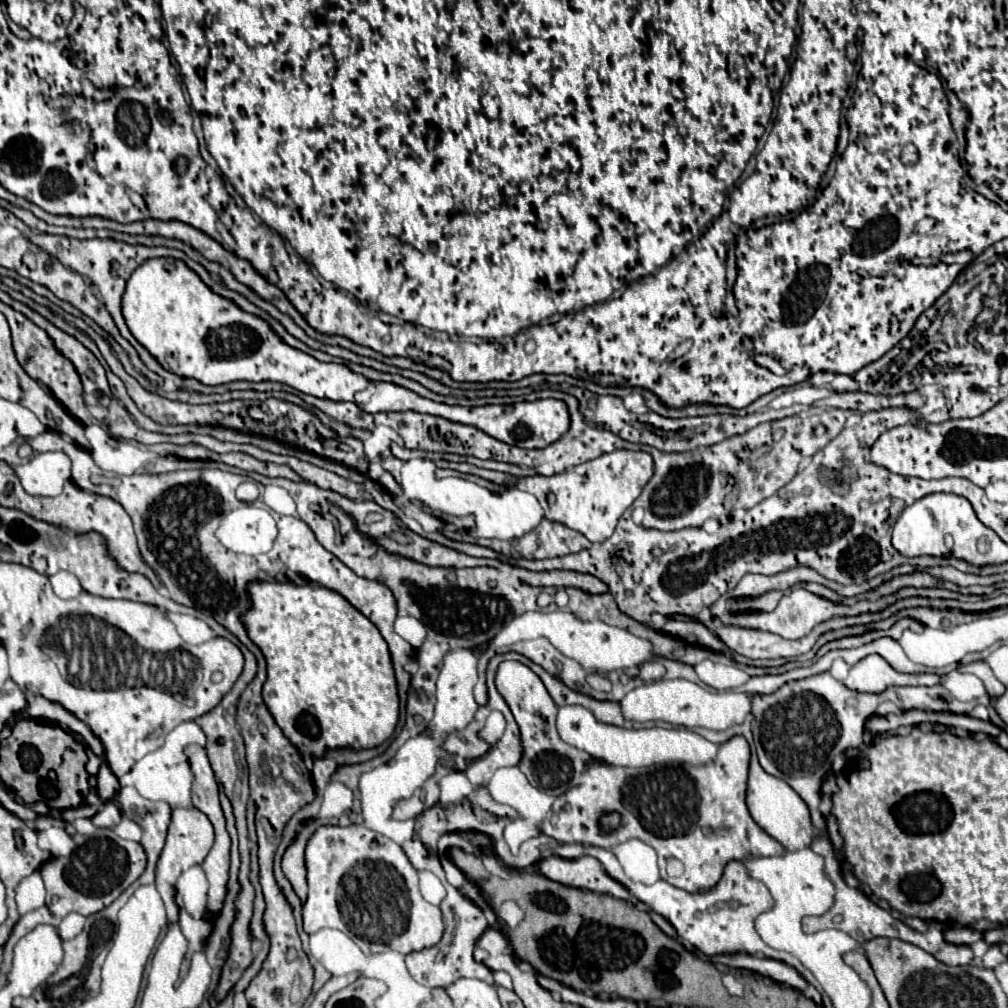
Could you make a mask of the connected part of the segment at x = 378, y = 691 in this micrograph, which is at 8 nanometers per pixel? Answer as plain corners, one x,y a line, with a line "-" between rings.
253,582
249,584
249,596
253,608
243,614
243,622
249,638
261,648
267,660
263,700
291,744
301,754
311,754
313,758
325,758
327,750
365,750
383,744
399,720
399,694
391,654
377,626
341,594
313,582
303,586
293,582

